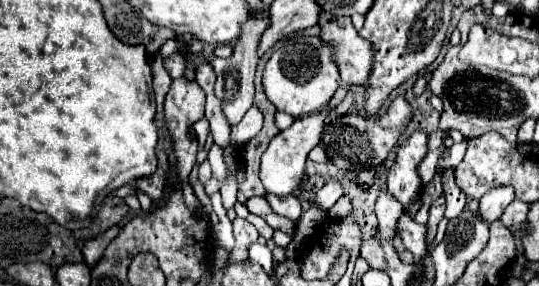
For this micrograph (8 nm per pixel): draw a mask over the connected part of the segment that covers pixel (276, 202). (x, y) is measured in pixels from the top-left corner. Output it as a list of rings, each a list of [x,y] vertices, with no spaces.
[[[270,195],[270,207],[274,213],[284,215],[292,221],[298,221],[298,217],[302,215],[302,205],[296,197],[286,195],[286,197],[278,197],[278,195]]]

